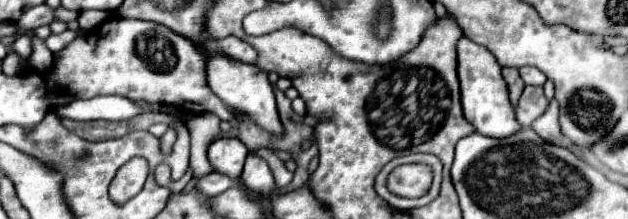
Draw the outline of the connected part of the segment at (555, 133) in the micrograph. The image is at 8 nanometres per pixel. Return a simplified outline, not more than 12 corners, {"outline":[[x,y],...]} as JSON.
{"outline":[[557,100],[531,128],[547,142],[561,144]]}

